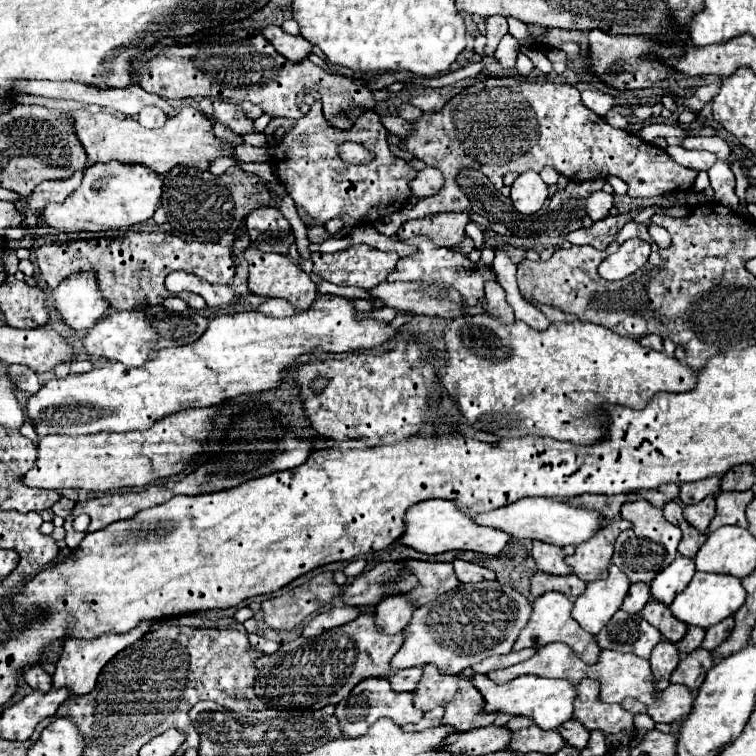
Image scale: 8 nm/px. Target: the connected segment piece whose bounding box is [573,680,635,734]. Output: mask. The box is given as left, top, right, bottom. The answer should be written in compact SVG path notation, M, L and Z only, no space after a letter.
M581 680L577 684L577 702L573 718L579 720L589 732L603 730L605 734L625 730L633 734L633 714L619 704L605 704L599 700L599 684L595 680Z

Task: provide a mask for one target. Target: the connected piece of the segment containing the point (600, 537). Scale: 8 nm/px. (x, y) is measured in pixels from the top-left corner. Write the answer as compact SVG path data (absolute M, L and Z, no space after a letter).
M621 520L621 528L617 528L615 524L609 524L605 526L605 530L599 530L593 538L589 538L589 542L579 544L575 554L565 558L565 562L573 568L573 574L579 576L583 582L605 578L609 560L613 556L613 544L609 542L607 536L615 536L617 530L623 530L627 526L629 524L625 520Z

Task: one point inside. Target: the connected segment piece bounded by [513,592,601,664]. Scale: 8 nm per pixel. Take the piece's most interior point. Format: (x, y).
(551, 621)

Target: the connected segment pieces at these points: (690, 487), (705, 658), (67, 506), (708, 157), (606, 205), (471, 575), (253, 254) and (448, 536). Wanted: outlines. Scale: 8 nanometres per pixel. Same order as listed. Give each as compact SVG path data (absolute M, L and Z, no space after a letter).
M711 476L711 478L705 478L705 480L681 484L679 486L679 500L683 504L697 504L705 496L717 494L717 492L719 492L719 478L717 476Z
M697 648L695 652L687 654L679 666L675 668L675 672L671 674L671 684L683 684L689 690L697 692L699 686L703 684L705 674L709 672L709 668L713 666L713 656L709 650Z
M61 498L61 500L53 506L53 514L55 514L55 516L63 516L63 518L67 518L67 516L71 514L73 506L75 506L75 502L71 502L71 500L67 500L67 498Z
M669 146L667 154L681 166L689 166L691 170L709 170L715 162L717 156L711 152L699 152L699 150L685 150L681 146Z
M599 190L599 192L595 192L595 194L591 194L591 196L587 198L587 216L589 216L593 222L599 222L599 220L603 220L603 218L609 216L611 206L613 206L611 194Z
M455 560L455 576L459 582L481 582L481 580L495 580L495 572L491 572L485 566L479 564L471 564L471 562L463 562L463 560Z
M249 246L245 250L245 260L249 262L249 290L251 290L251 294L269 296L269 298L283 298L299 312L309 310L313 306L313 302L317 298L315 284L311 282L309 274L305 274L301 270L301 266L297 266L289 256L265 254L265 252L257 250L255 246Z
M425 500L417 506L411 506L405 512L405 530L399 538L403 546L409 546L423 554L441 554L447 550L473 550L473 552L483 552L489 556L497 556L509 540L511 536L501 530L495 530L495 528L491 530L491 528L475 524L471 516L463 514L449 500Z

